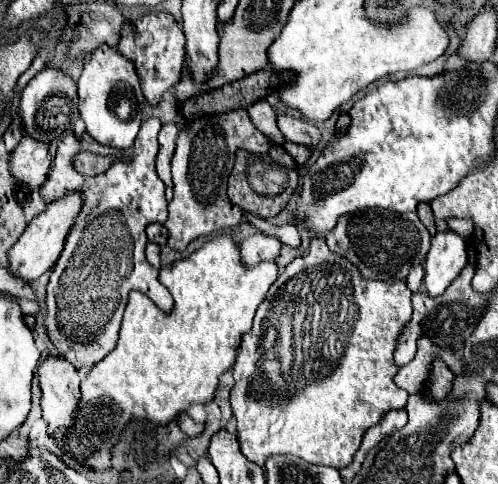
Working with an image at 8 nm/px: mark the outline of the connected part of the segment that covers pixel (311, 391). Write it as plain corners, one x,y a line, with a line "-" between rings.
318,236
312,238
308,254
294,258
280,272
278,280
268,290
264,302
258,306
252,328
246,334
242,334
242,338
240,338
236,362
232,366
236,384
234,384
232,392
230,392
230,402
232,402
234,416
238,420
238,442
240,442
242,454
248,460
252,460
252,462
256,462
260,466
264,466
264,460
272,452
276,452
276,454
294,454
294,456
300,456
306,462
326,464
326,466
334,466
334,468
348,466
352,462
354,452
358,450
358,446
362,442
362,436
364,436
366,428
380,422
384,412
388,412
392,408
404,408
406,406
408,392
394,384
394,376
398,372
398,366
392,364
392,352
394,352
394,346
396,346
396,338
400,336
400,328
412,318
410,296
412,296
412,292
408,290
406,280
396,280
396,282
390,282
390,284
382,282
382,280
366,280
350,260
330,252
324,238
318,238

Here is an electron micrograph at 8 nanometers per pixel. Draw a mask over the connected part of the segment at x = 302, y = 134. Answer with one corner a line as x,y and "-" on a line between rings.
278,112
278,128
286,140
292,140
296,144
314,146
320,140
320,130
312,122
284,112

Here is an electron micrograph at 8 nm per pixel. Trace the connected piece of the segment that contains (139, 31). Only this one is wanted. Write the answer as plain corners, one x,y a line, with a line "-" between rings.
150,12
134,22
126,20
122,24
118,48
120,52
124,52
124,56
128,56
136,64
142,92
148,102
158,104
160,96
178,84
186,56
184,46
186,46
186,36
182,32
182,26
170,12

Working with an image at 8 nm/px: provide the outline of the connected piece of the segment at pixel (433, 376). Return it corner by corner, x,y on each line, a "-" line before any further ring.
434,358
432,364
430,364
430,372
428,372
428,378
426,378
426,384
424,384
424,396
428,396
428,400
444,400
448,396
448,392
452,392
452,382
454,382
456,374
446,368
446,364
440,360
440,358

